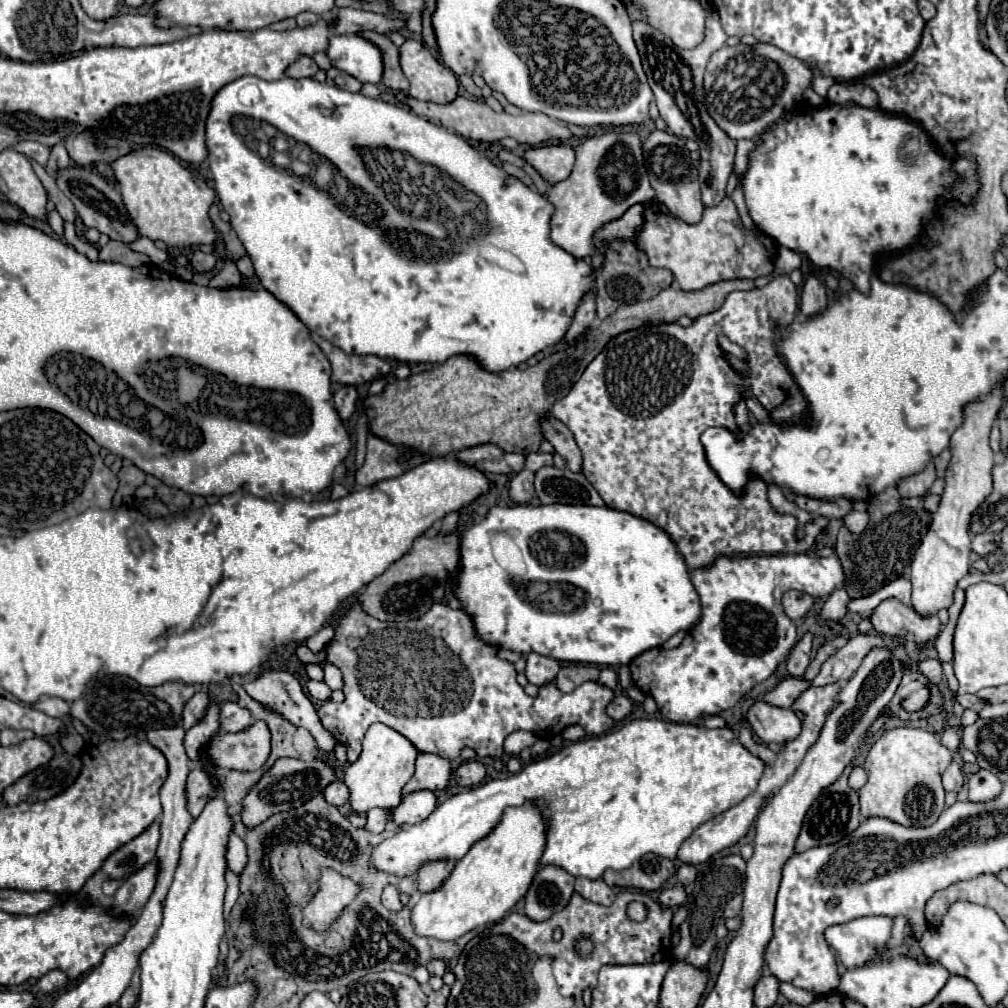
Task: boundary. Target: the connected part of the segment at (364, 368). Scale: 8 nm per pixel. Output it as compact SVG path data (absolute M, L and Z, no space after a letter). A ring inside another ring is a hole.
M312 333L312 339L328 357L328 361L332 365L332 381L336 381L336 383L362 385L366 381L386 377L392 371L392 367L388 365L386 359L380 359L374 355L366 355L366 357L348 355L340 347L318 337L316 333Z

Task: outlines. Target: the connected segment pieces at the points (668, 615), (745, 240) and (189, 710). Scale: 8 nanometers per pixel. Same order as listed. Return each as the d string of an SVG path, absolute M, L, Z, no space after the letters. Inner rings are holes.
M590 505L492 507L490 515L482 523L478 523L474 527L468 527L462 535L462 541L460 541L460 577L458 577L456 597L462 601L462 609L474 619L478 635L484 641L488 641L492 645L498 645L500 649L512 649L512 651L518 651L522 655L528 655L530 651L536 651L540 655L546 655L546 657L552 657L552 659L558 659L558 661L590 663L590 665L612 665L612 667L614 665L626 665L634 657L638 657L640 653L644 653L652 647L660 647L674 633L692 629L700 621L700 615L702 615L700 597L698 597L698 593L696 593L696 589L690 581L688 565L684 563L684 557L676 551L676 545L672 543L672 539L666 531L660 531L660 527L656 527L654 523L648 523L646 519L640 519L636 515L616 511L616 509L610 509L610 507L590 507ZM486 533L514 535L514 543L522 551L524 567L520 565L516 569L504 569L496 561L492 549L486 549Z
M728 195L718 205L706 207L702 221L694 225L676 219L676 215L666 211L660 203L652 203L644 209L644 223L634 235L634 241L648 253L650 265L670 269L684 291L698 291L724 279L766 277L774 271L776 261L776 247L770 245L774 239L762 237L760 231L746 229Z
M198 691L184 707L184 731L188 731L190 727L194 727L196 723L202 721L202 717L206 715L206 709L210 705L210 695L206 691Z

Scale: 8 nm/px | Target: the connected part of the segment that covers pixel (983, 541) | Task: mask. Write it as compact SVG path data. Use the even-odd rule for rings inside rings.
M980 533L972 539L972 551L978 553L980 557L986 557L994 553L1000 545L1000 535L998 533Z

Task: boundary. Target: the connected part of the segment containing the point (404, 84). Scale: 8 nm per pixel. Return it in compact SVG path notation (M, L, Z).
M366 31L362 33L362 37L370 39L372 43L376 43L384 55L384 79L382 83L394 91L402 91L406 93L410 83L408 83L408 77L402 73L402 67L400 67L400 53L398 53L398 47L386 37L386 35L380 35L376 31Z

